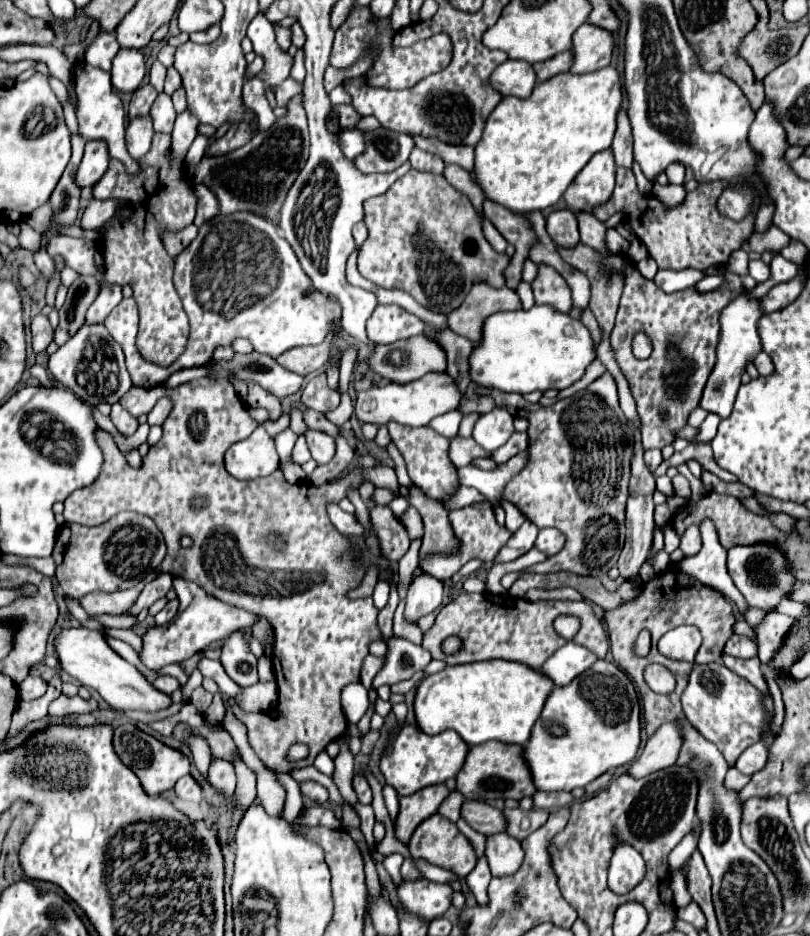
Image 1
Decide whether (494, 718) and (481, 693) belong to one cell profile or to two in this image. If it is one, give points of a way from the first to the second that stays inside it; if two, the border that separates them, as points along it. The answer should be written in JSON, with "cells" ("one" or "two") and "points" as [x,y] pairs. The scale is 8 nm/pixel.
{"cells":"one","points":[[482,709]]}

